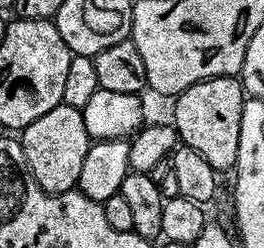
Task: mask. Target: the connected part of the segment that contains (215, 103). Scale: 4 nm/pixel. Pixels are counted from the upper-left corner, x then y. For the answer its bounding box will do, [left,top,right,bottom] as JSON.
[172,76,243,174]

